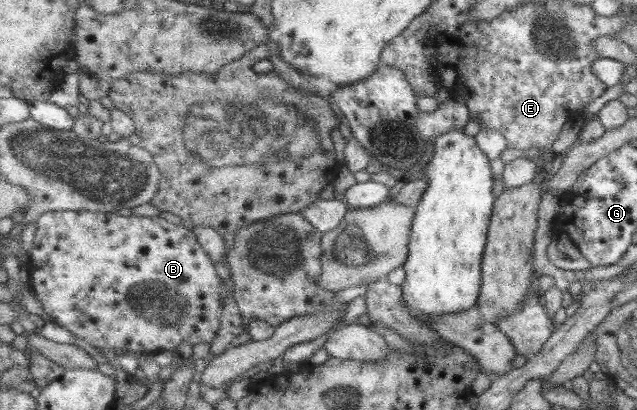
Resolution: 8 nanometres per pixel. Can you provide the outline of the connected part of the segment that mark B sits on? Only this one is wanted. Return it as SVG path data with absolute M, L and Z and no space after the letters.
M95 210L85 211L46 211L36 221L36 231L30 250L29 258L34 271L30 273L30 290L42 304L44 312L56 322L58 329L63 332L69 330L76 337L84 339L96 348L105 349L129 349L131 352L140 351L148 354L161 351L176 351L177 347L186 341L191 346L197 343L210 344L219 334L223 319L224 306L221 307L221 276L217 271L216 264L200 244L196 232L186 229L183 224L171 223L160 216L145 217L137 216L135 213L107 213Z

